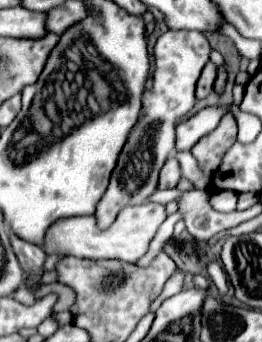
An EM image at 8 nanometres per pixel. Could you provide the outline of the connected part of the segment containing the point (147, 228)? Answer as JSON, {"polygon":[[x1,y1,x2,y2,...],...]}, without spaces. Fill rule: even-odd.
{"polygon":[[146,202,140,206,122,208,106,230,98,228,94,216,70,216,64,220,56,220,52,228,48,228,48,236,44,238,44,252,58,254,58,256,76,256,76,258,118,258,122,262,138,262,146,252,156,236,156,230,166,220,166,210,162,204]]}

